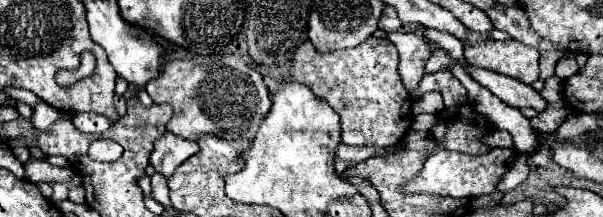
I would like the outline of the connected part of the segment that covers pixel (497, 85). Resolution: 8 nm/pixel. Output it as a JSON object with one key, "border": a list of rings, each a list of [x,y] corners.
{"border":[[[466,65],[466,71],[472,75],[472,79],[476,79],[486,89],[490,89],[496,97],[500,97],[510,107],[516,107],[516,109],[534,107],[540,113],[548,105],[542,99],[542,95],[538,91],[530,89],[530,85],[526,85],[526,83],[520,83],[520,81],[510,79],[506,75],[496,75],[492,71],[478,69],[478,67],[472,67],[472,65]]]}

